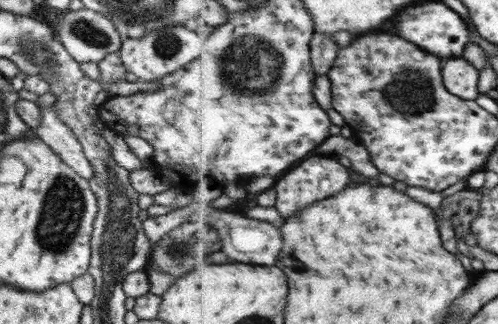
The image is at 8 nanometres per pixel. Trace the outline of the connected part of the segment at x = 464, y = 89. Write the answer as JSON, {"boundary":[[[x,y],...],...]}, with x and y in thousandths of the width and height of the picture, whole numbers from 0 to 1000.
{"boundary":[[[916,176],[896,201],[896,272],[928,306],[954,312],[966,293],[964,225],[948,191]]]}

